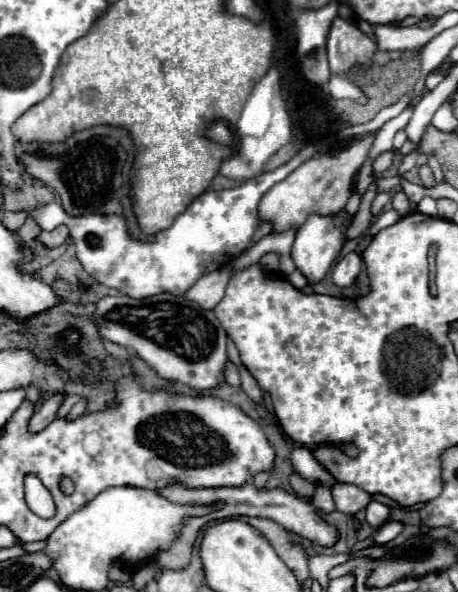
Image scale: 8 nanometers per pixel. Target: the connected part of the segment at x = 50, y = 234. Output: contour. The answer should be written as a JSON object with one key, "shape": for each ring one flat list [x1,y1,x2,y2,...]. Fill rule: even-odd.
{"shape":[[59,225,59,227,55,227,53,231,41,231,41,233,37,235,37,241,39,241,43,247,47,247,47,249,61,247,61,245,67,243,67,239,69,239,69,229,67,229,65,225]]}

